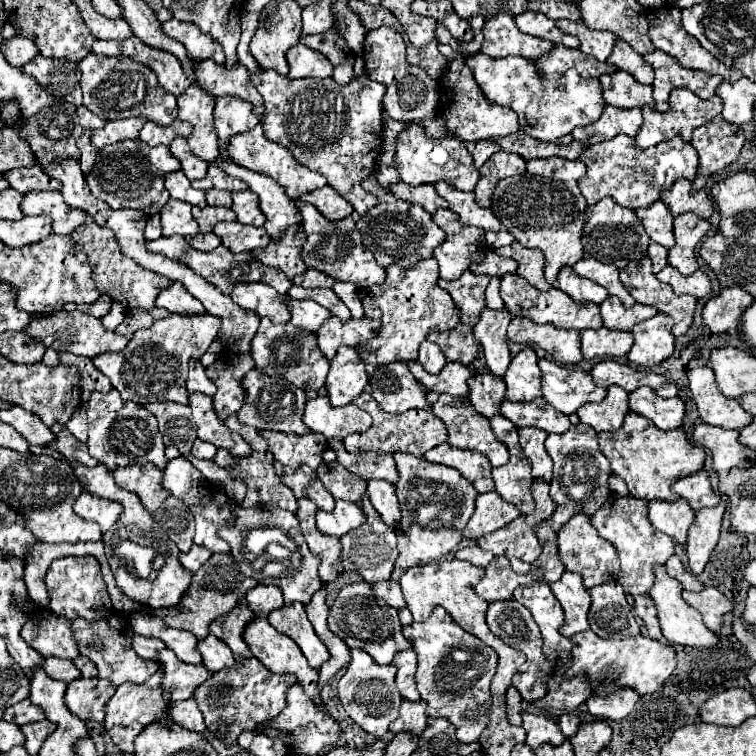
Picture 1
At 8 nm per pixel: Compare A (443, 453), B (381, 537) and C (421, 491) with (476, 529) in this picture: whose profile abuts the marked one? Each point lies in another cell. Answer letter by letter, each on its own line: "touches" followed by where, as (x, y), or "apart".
A: touches (486, 492)
B: apart
C: touches (470, 516)

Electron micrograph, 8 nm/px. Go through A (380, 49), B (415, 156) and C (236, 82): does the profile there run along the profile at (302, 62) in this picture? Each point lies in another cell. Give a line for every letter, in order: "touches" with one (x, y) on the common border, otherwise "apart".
A: apart
B: apart
C: apart

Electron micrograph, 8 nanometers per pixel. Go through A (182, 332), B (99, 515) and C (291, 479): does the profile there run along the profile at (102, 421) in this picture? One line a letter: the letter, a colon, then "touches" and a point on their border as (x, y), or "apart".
A: touches (127, 399)
B: apart
C: apart

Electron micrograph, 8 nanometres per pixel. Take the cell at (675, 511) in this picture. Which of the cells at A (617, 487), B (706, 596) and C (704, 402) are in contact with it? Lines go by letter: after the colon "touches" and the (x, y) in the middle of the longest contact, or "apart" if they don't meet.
A: apart
B: apart
C: apart

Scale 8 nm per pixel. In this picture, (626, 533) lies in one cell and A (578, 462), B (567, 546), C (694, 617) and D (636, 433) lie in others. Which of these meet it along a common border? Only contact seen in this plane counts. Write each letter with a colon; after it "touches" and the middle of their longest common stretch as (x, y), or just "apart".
A: touches (600, 506)
B: touches (609, 542)
C: touches (654, 575)
D: touches (639, 497)

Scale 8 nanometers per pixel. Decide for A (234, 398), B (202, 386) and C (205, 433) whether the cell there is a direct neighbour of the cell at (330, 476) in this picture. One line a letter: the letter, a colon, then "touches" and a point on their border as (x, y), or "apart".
A: apart
B: apart
C: apart

